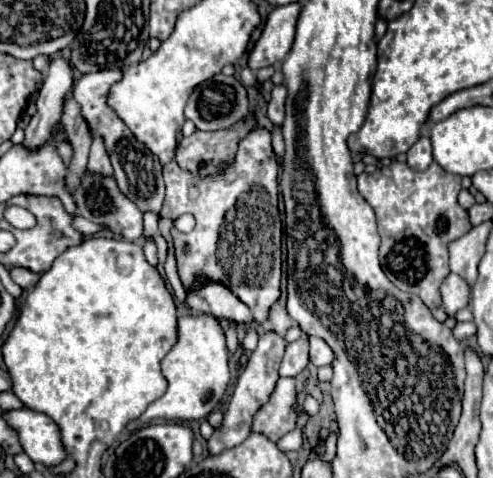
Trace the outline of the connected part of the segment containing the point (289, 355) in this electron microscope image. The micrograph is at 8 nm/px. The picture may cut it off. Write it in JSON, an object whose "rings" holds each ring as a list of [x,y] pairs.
{"rings":[[[301,337],[287,345],[279,375],[281,377],[297,377],[307,365],[309,365],[309,343],[307,343],[307,337]]]}

